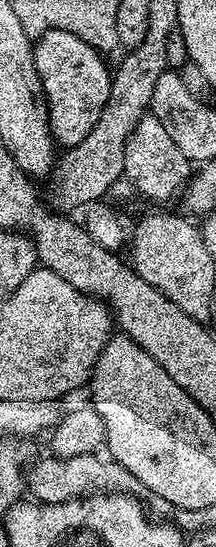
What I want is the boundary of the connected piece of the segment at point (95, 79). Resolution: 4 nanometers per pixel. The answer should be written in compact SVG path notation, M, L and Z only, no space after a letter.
M45 30L34 41L33 53L35 70L43 84L51 137L56 145L71 149L93 130L93 126L97 126L97 118L101 118L101 110L105 110L105 102L111 96L112 69L107 69L100 49L94 48L69 30Z

